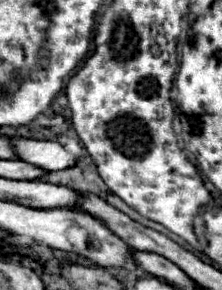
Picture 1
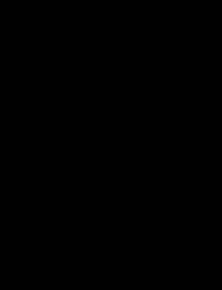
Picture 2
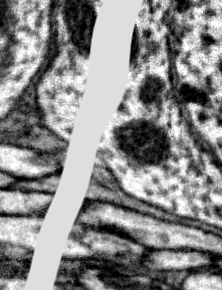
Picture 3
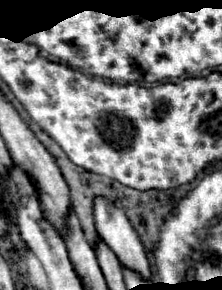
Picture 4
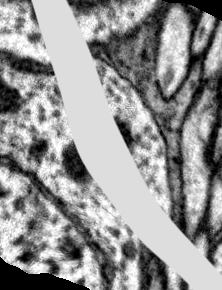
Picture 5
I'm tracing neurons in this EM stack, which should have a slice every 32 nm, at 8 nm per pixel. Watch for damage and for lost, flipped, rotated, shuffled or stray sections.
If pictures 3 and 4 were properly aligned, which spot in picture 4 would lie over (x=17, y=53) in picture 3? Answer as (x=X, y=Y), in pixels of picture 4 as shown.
(x=221, y=198)

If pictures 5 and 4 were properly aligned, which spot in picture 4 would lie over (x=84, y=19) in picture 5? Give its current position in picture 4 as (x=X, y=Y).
(x=215, y=209)

